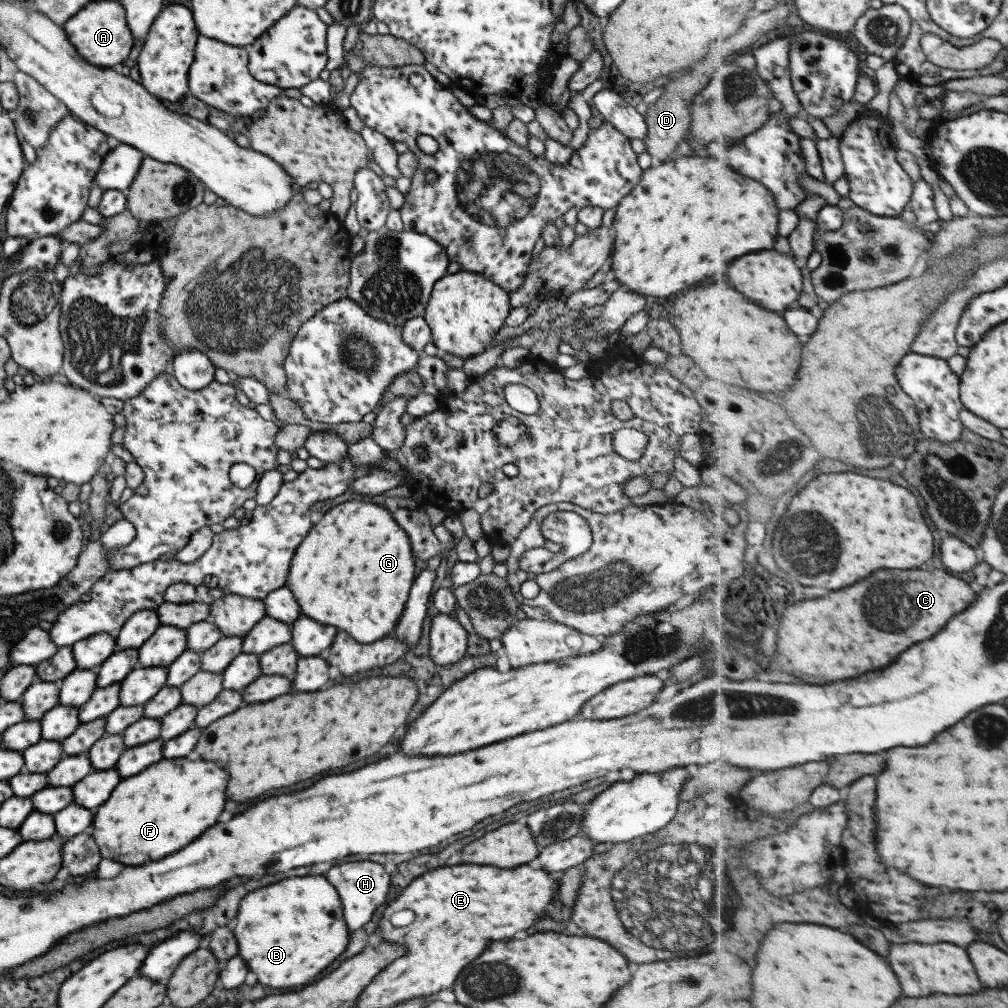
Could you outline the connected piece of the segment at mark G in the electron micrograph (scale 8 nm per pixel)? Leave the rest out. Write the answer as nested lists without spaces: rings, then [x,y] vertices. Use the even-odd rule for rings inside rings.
[[[347,500],[331,507],[316,524],[311,525],[291,557],[284,586],[293,594],[303,617],[335,626],[355,642],[375,642],[391,635],[389,632],[403,612],[407,592],[413,582],[413,558],[409,538],[391,518],[389,510],[371,502]]]

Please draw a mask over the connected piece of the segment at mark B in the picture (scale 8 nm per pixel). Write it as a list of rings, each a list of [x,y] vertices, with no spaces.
[[[303,876],[279,880],[271,886],[245,894],[235,915],[233,936],[237,940],[237,955],[243,958],[249,972],[257,976],[261,986],[269,988],[293,988],[313,980],[315,974],[327,968],[337,954],[347,946],[347,928],[343,926],[341,904],[337,892],[327,884],[323,876]]]

